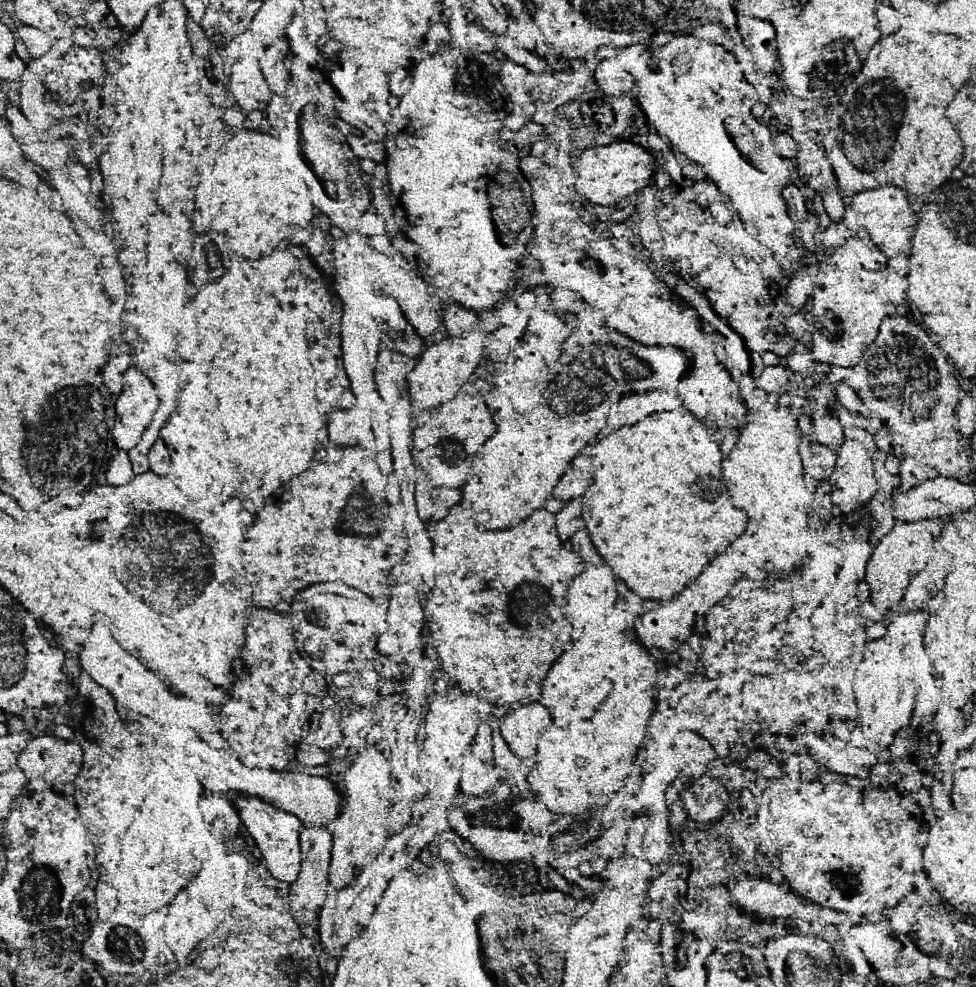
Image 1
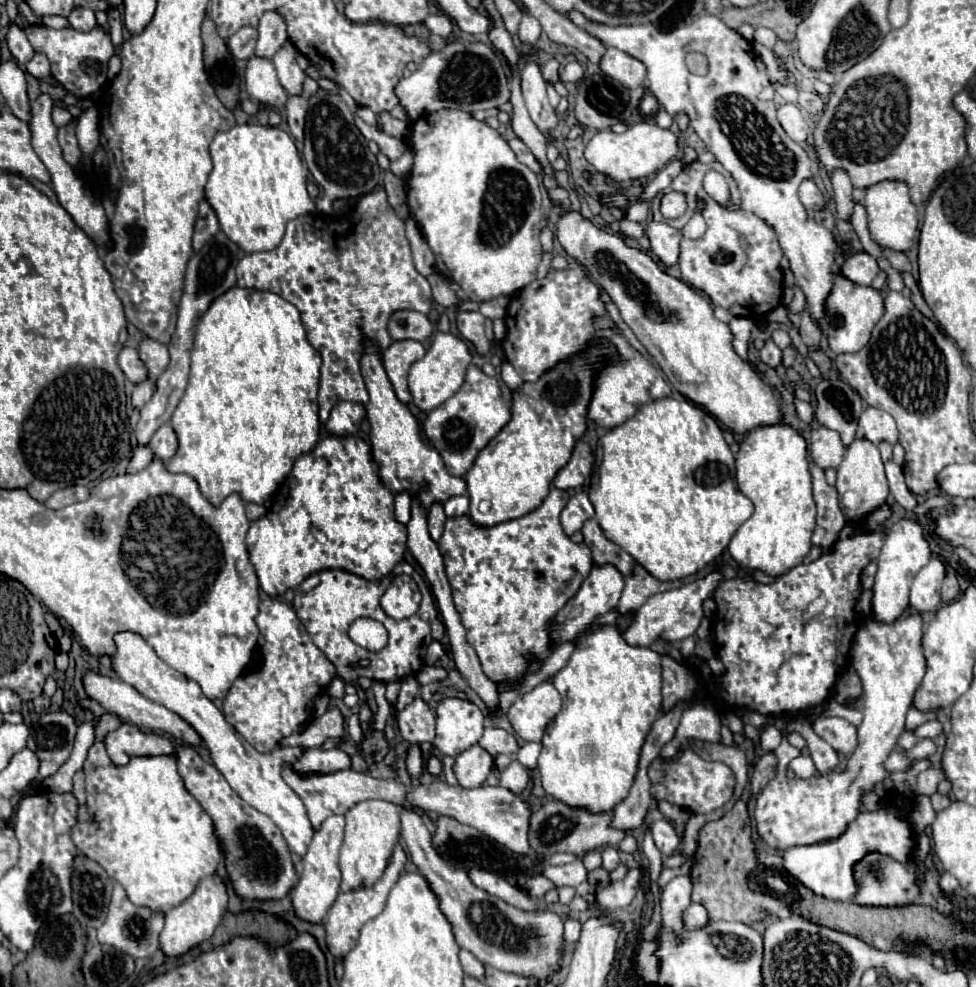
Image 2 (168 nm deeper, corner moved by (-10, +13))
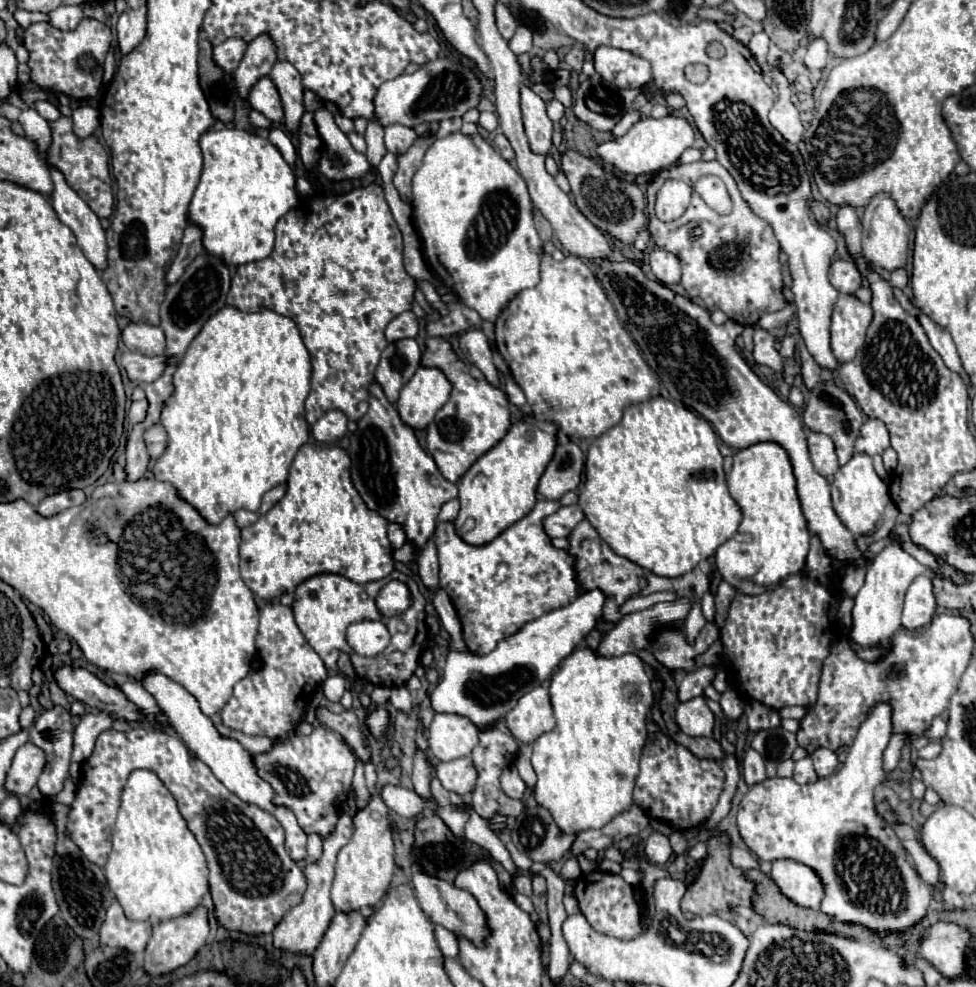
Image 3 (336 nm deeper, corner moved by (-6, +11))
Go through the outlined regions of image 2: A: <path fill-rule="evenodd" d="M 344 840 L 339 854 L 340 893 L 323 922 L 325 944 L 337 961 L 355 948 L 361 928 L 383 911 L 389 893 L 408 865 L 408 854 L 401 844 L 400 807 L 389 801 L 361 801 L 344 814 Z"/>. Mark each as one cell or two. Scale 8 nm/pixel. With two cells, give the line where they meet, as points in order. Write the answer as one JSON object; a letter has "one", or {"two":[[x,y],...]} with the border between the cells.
{"A":{"two":[[400,843],[393,850],[382,874],[373,884],[340,892]]}}

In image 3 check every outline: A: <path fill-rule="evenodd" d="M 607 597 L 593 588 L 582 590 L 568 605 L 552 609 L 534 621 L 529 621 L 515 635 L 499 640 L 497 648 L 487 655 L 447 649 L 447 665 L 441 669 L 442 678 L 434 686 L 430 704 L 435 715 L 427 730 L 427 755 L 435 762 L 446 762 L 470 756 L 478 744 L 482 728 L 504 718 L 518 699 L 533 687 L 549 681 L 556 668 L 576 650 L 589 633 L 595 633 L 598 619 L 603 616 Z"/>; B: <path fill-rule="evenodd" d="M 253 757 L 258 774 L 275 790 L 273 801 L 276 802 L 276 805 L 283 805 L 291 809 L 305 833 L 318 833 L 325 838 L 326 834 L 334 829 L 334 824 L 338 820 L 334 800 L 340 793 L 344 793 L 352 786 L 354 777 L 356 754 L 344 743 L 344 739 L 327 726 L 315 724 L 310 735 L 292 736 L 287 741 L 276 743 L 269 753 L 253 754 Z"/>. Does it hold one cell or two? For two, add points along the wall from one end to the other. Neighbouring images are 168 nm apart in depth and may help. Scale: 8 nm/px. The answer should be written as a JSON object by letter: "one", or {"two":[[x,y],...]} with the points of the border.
{"A":{"two":[[436,712],[463,714],[480,729]]},"B":"one"}

